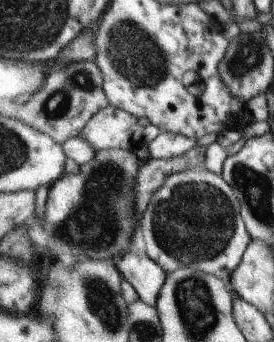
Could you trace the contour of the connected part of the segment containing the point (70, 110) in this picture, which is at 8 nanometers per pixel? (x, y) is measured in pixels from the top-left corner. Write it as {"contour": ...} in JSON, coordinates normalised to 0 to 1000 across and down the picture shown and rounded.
{"contour":[[[303,175],[266,181],[223,205],[182,202],[153,257],[84,310],[77,351],[230,424],[245,409],[288,401],[296,380],[365,319],[398,307],[398,287],[376,257],[369,199],[343,175]]]}

